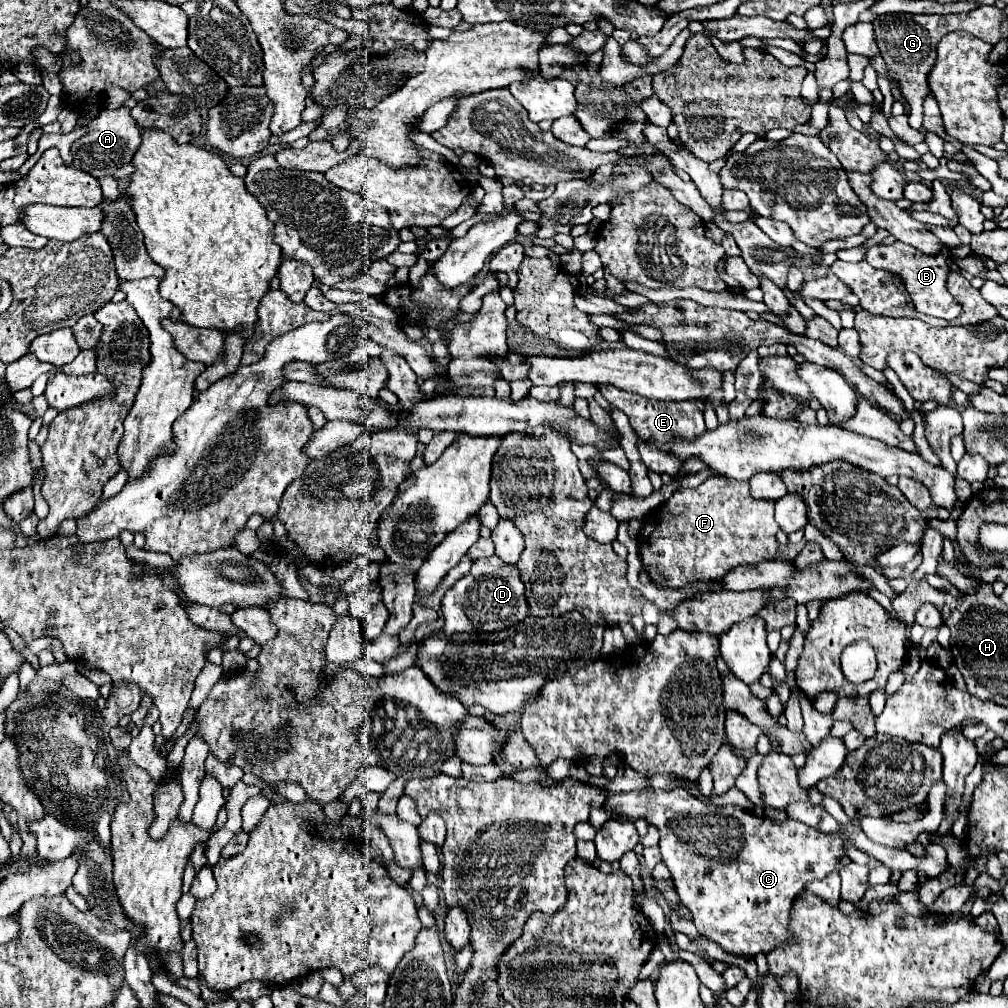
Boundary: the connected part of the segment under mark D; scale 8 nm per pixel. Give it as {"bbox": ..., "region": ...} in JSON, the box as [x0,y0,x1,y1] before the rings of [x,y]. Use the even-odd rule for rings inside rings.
{"bbox":[441,555,531,637],"region":[[[497,555],[489,559],[473,561],[471,571],[465,577],[457,579],[457,583],[451,589],[447,589],[441,601],[441,609],[445,619],[443,633],[447,637],[461,631],[465,633],[501,631],[517,621],[523,621],[531,611],[525,597],[525,583],[519,575],[519,567],[503,563]],[[465,599],[467,599],[467,605],[465,605]]]}

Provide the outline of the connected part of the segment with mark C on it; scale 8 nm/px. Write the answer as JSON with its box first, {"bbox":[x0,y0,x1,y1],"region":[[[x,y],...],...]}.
{"bbox":[605,787,949,957],"region":[[[679,787],[679,789],[673,789],[673,791],[653,789],[653,791],[617,793],[617,795],[611,795],[611,797],[605,801],[605,809],[607,809],[613,817],[617,817],[617,819],[621,819],[621,817],[623,817],[623,819],[645,817],[649,823],[653,823],[653,825],[659,827],[659,831],[661,831],[659,847],[661,847],[663,863],[665,863],[667,869],[671,871],[671,877],[673,877],[673,883],[675,883],[675,891],[677,891],[681,903],[693,913],[693,923],[695,923],[695,927],[699,929],[701,935],[705,935],[705,937],[709,937],[711,941],[715,941],[717,945],[721,945],[723,951],[731,953],[731,955],[737,955],[737,957],[739,957],[739,955],[741,955],[741,957],[755,957],[757,953],[769,953],[771,949],[775,949],[777,945],[781,945],[781,943],[789,937],[787,921],[789,921],[789,911],[791,911],[791,905],[793,905],[795,897],[799,897],[799,893],[803,893],[807,881],[811,881],[811,879],[819,879],[819,877],[825,877],[827,873],[831,873],[831,871],[835,869],[839,857],[843,855],[843,845],[845,845],[845,843],[853,843],[853,845],[855,845],[857,849],[861,849],[863,853],[867,853],[867,855],[879,859],[879,861],[881,861],[883,865],[887,865],[891,871],[907,871],[907,869],[915,869],[915,871],[923,871],[927,877],[937,877],[939,873],[943,873],[943,871],[949,869],[949,859],[947,859],[947,853],[945,853],[943,845],[933,845],[933,843],[931,843],[931,845],[927,847],[927,851],[925,851],[923,857],[915,857],[915,855],[911,855],[911,853],[905,851],[905,849],[889,849],[889,847],[883,847],[883,845],[879,845],[879,843],[873,843],[871,839],[865,837],[865,833],[861,831],[861,827],[855,827],[855,825],[843,825],[843,831],[841,831],[841,833],[823,833],[823,831],[819,831],[819,829],[813,829],[813,827],[809,827],[809,825],[805,825],[805,823],[799,823],[799,821],[793,821],[793,819],[787,819],[787,821],[775,825],[775,823],[771,823],[769,819],[765,819],[765,817],[755,817],[751,811],[745,811],[745,809],[741,809],[741,807],[737,807],[737,811],[735,811],[737,815],[735,815],[735,813],[727,813],[725,807],[721,807],[721,815],[717,815],[715,811],[711,811],[713,805],[705,805],[705,803],[701,803],[699,799],[695,799],[693,795],[689,795],[689,793],[687,793],[685,789],[681,789],[681,787]]]}

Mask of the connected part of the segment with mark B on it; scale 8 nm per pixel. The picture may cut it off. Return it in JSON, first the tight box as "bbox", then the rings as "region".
{"bbox":[865,241,961,319],"region":[[[895,241],[887,247],[885,245],[869,247],[865,253],[865,261],[869,265],[875,265],[877,269],[885,269],[885,271],[891,271],[897,277],[901,277],[901,281],[903,281],[903,285],[905,285],[905,289],[907,289],[909,297],[913,299],[913,305],[919,313],[941,317],[941,319],[955,319],[960,314],[961,305],[947,289],[949,249],[943,247],[937,255],[925,255],[919,249],[915,249],[903,241]]]}

